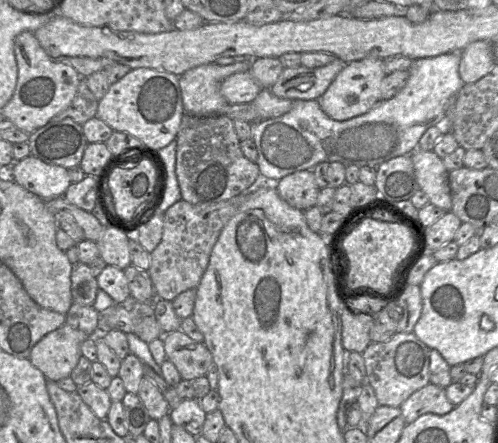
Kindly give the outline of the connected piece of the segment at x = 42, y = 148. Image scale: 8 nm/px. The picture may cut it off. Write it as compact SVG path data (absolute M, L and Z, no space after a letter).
M69 117L48 122L28 138L30 155L66 169L79 166L88 143L82 125Z

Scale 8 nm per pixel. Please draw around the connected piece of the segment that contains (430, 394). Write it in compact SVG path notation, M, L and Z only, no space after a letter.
M428 383L412 393L399 407L405 423L409 424L426 413L449 413L454 405L448 400L445 388Z

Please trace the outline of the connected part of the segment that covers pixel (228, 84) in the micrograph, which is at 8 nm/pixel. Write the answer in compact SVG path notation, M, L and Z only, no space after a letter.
M250 71L235 72L220 86L220 92L229 104L251 103L262 89Z

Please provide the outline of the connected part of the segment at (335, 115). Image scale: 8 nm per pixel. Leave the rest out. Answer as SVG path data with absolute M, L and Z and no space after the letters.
M368 57L345 64L325 93L318 99L321 109L332 119L344 121L368 112L382 99L382 80L387 75L383 59Z

